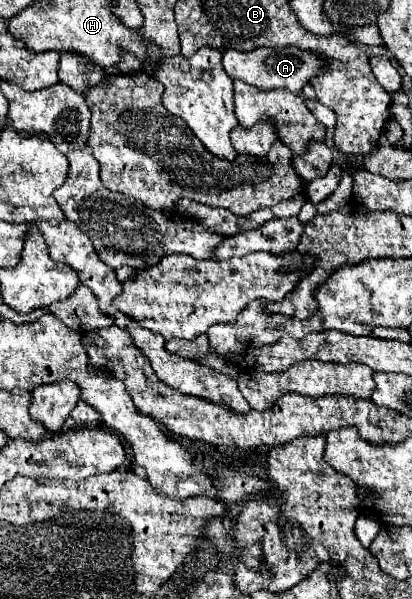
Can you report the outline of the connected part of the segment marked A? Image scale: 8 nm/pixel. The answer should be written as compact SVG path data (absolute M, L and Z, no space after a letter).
M259 47L253 51L233 51L227 49L223 53L223 69L225 73L235 81L243 81L247 85L253 85L257 89L269 91L269 89L289 89L291 93L301 93L303 85L317 75L317 71L323 67L325 59L317 59L317 55L309 55L309 51L301 51L297 47Z

